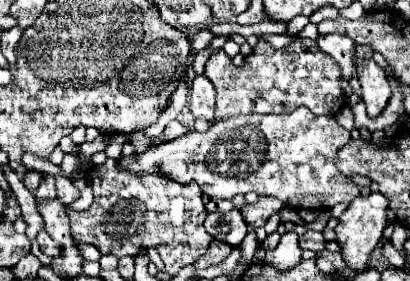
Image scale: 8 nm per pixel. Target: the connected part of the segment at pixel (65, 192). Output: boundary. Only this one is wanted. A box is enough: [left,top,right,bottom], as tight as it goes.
[57,175,79,205]

